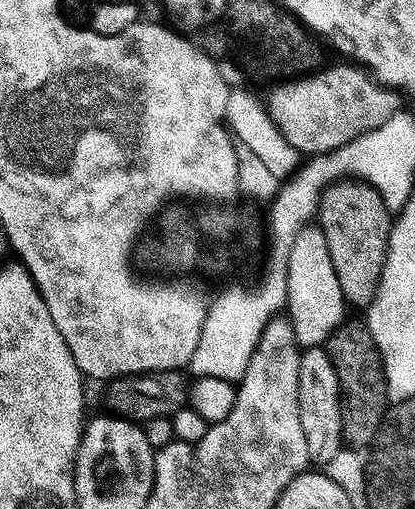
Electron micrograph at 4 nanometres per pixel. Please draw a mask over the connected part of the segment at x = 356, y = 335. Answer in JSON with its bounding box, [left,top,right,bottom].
[324,320,388,448]

